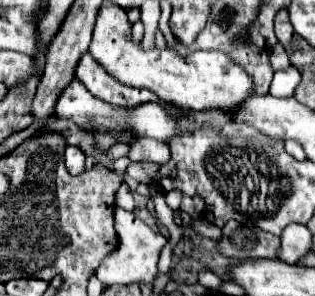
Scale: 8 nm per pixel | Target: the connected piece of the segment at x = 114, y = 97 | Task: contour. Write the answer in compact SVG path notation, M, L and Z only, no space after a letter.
M85 52L83 58L79 60L75 74L87 86L87 90L91 90L91 94L95 94L97 98L103 98L113 106L137 106L139 102L145 102L145 100L161 102L151 90L123 86L119 80L111 78L103 70L103 66L99 66L95 58L91 58L89 52Z

